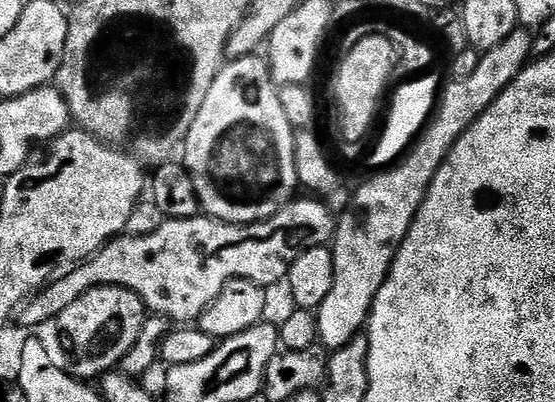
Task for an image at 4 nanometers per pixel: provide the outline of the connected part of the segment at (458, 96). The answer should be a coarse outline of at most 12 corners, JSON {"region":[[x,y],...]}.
{"region":[[515,29],[393,171],[376,172],[335,227],[324,350],[364,332],[441,163],[532,60]]}

